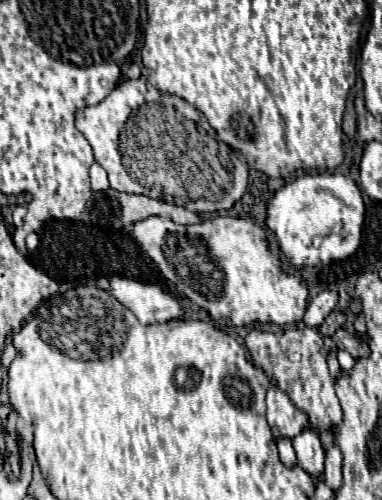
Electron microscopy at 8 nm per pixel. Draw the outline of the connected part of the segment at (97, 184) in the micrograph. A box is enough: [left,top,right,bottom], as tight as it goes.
[90,163,110,191]

